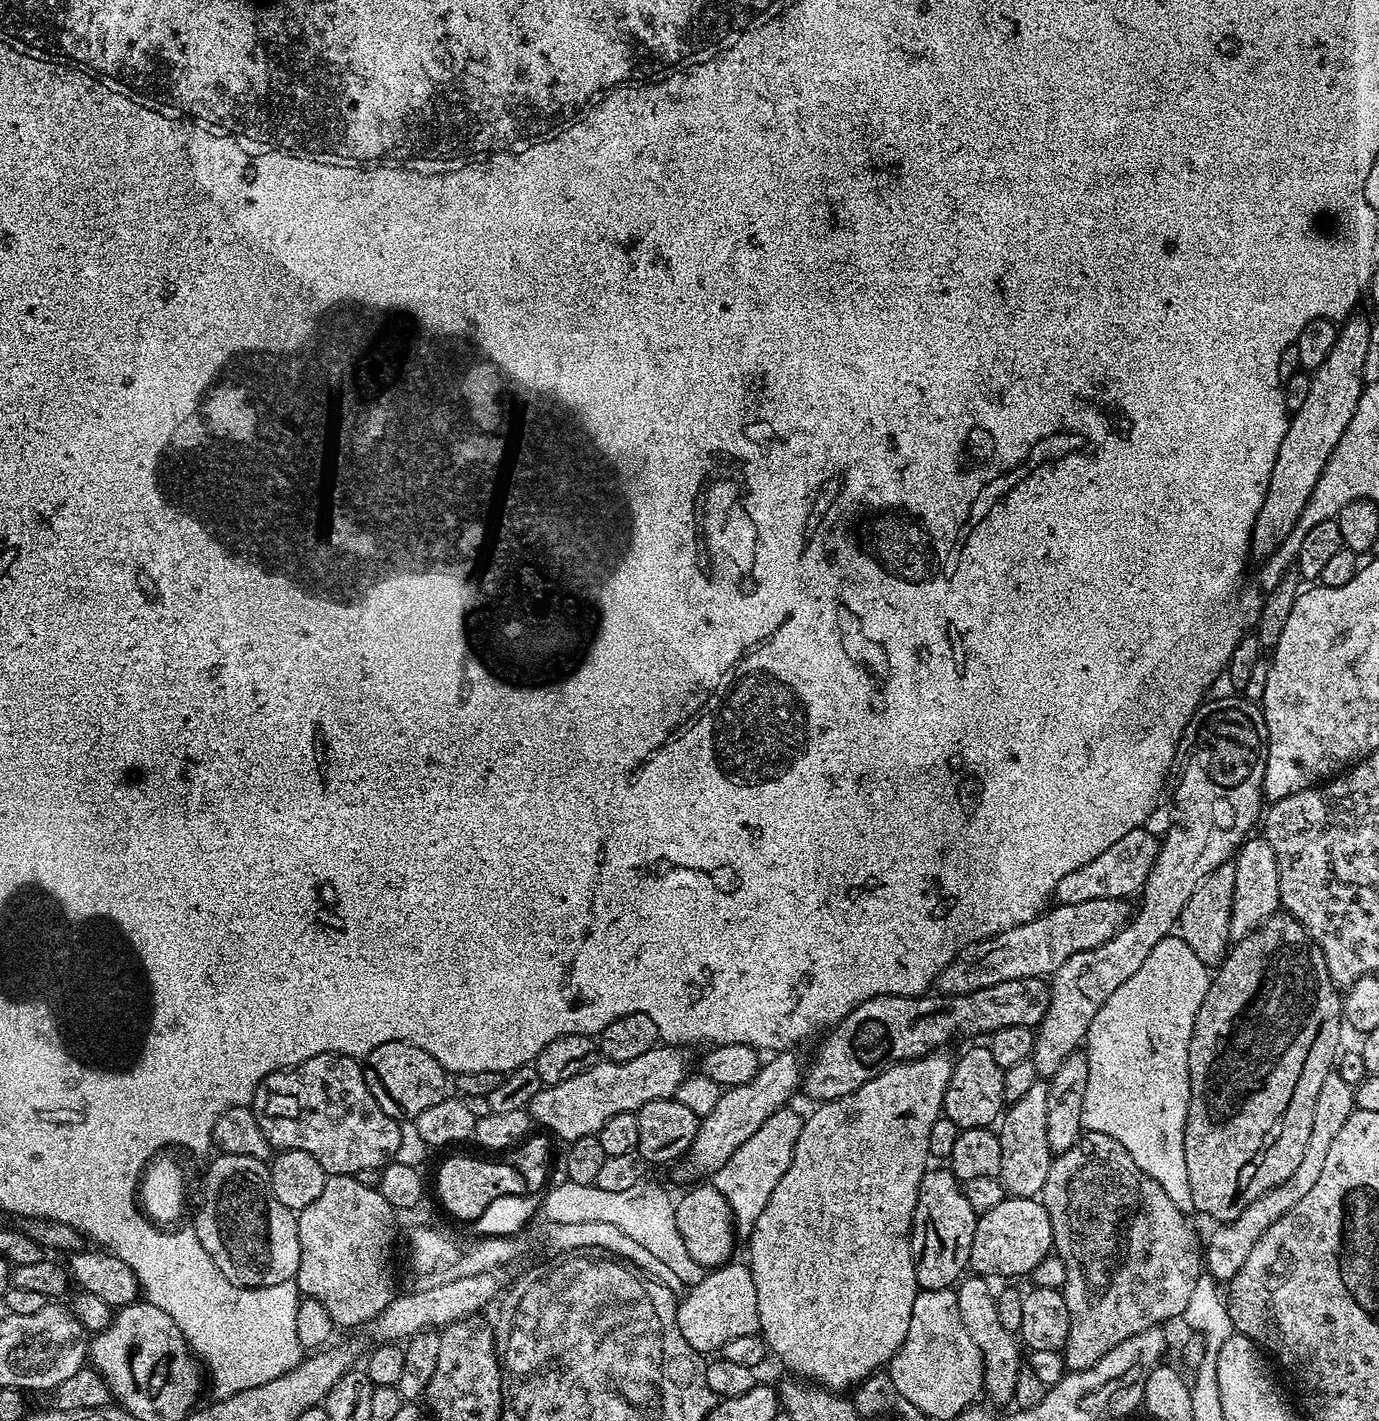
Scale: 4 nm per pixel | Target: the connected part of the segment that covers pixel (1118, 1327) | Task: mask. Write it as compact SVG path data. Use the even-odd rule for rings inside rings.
M1085 1131L1080 1140L1074 1142L1074 1146L1070 1146L1070 1150L1059 1153L1053 1159L1050 1174L1046 1174L1042 1203L1046 1206L1046 1212L1050 1214L1052 1246L1055 1255L1060 1256L1066 1266L1066 1282L1062 1291L1066 1298L1066 1310L1070 1310L1070 1334L1062 1349L1065 1369L1073 1372L1086 1370L1090 1366L1094 1366L1094 1362L1101 1360L1110 1350L1114 1350L1114 1346L1126 1342L1126 1338L1134 1338L1134 1334L1138 1334L1142 1330L1163 1325L1165 1323L1163 1320L1172 1320L1175 1316L1176 1319L1183 1317L1186 1306L1193 1297L1194 1286L1197 1285L1198 1278L1202 1273L1202 1240L1196 1237L1195 1230L1188 1225L1189 1217L1180 1212L1178 1206L1174 1206L1170 1194L1166 1194L1166 1190L1154 1178L1147 1176L1138 1166L1138 1162L1134 1162L1134 1158L1130 1158L1130 1154L1126 1150L1126 1146L1122 1146L1122 1142L1101 1132Z

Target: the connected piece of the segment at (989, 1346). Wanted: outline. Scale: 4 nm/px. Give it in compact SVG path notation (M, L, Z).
M968 1274L955 1285L954 1291L958 1302L958 1314L962 1318L962 1326L966 1326L966 1334L974 1338L974 1346L984 1356L984 1387L983 1395L993 1405L1004 1404L1013 1399L1015 1382L1018 1379L1019 1368L1022 1365L1021 1345L1018 1343L1017 1333L1006 1330L998 1318L997 1293L992 1293L992 1288L983 1276Z

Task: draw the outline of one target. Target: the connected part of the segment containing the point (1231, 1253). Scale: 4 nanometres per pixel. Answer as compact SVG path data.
M1333 1070L1329 1073L1322 1090L1318 1093L1317 1105L1314 1109L1313 1130L1310 1132L1310 1140L1306 1145L1306 1152L1302 1156L1302 1162L1296 1167L1293 1174L1277 1188L1270 1189L1260 1199L1254 1199L1250 1206L1246 1207L1238 1218L1221 1223L1212 1232L1212 1237L1206 1240L1206 1272L1219 1282L1230 1282L1238 1270L1242 1270L1242 1262L1246 1262L1246 1257L1250 1250L1254 1250L1254 1242L1282 1218L1292 1207L1299 1202L1318 1182L1318 1177L1322 1175L1322 1165L1326 1163L1330 1146L1334 1138L1342 1131L1342 1126L1346 1126L1346 1118L1356 1108L1356 1098L1353 1085L1347 1084L1340 1076L1339 1071Z

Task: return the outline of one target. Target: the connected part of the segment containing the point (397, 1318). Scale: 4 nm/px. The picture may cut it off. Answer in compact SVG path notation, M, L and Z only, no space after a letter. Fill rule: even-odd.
M498 1267L492 1272L471 1274L469 1277L458 1274L454 1276L454 1280L432 1284L429 1288L422 1289L421 1292L408 1292L405 1296L397 1295L390 1302L390 1306L386 1306L386 1310L382 1310L382 1314L376 1317L370 1331L380 1342L406 1342L420 1332L443 1330L448 1325L464 1320L468 1316L483 1313L485 1311L483 1308L496 1295L499 1297L505 1291L504 1273L506 1273L505 1269Z

